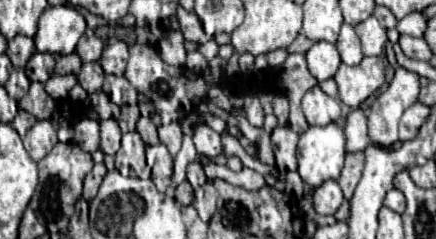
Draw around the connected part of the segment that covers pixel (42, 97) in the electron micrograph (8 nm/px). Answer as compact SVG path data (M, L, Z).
M32 82L28 94L18 102L18 106L30 114L34 114L38 120L48 120L54 112L56 100L52 96L48 96L48 92L44 90L44 84L40 82Z

